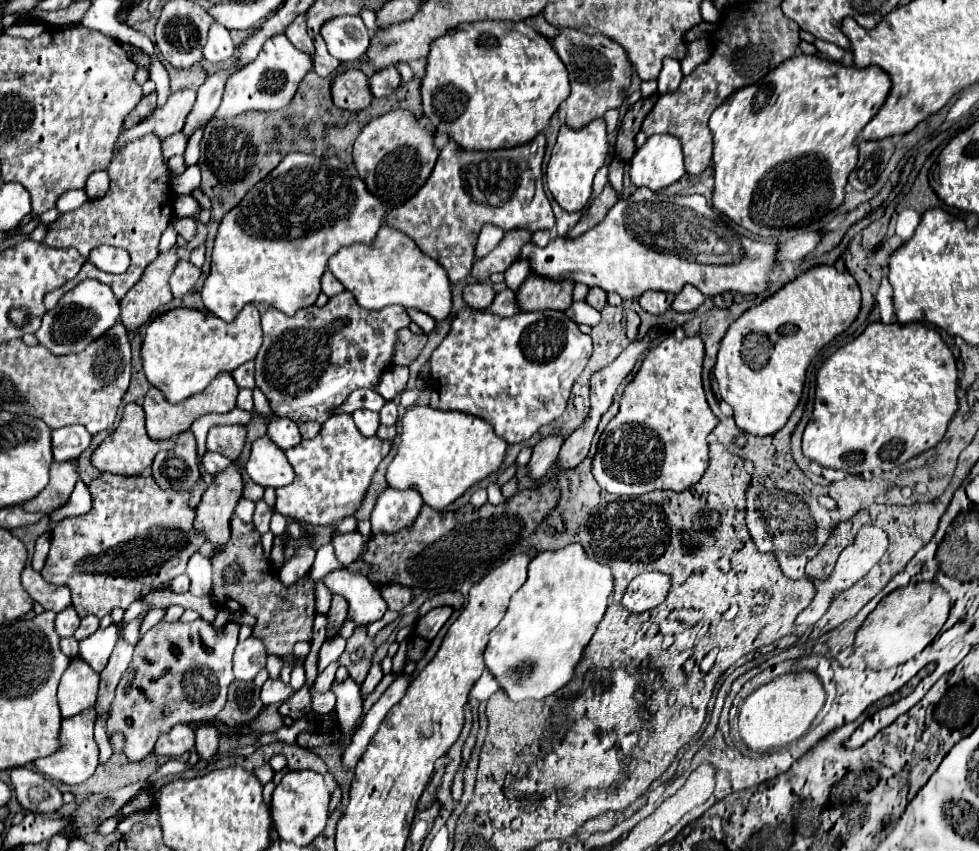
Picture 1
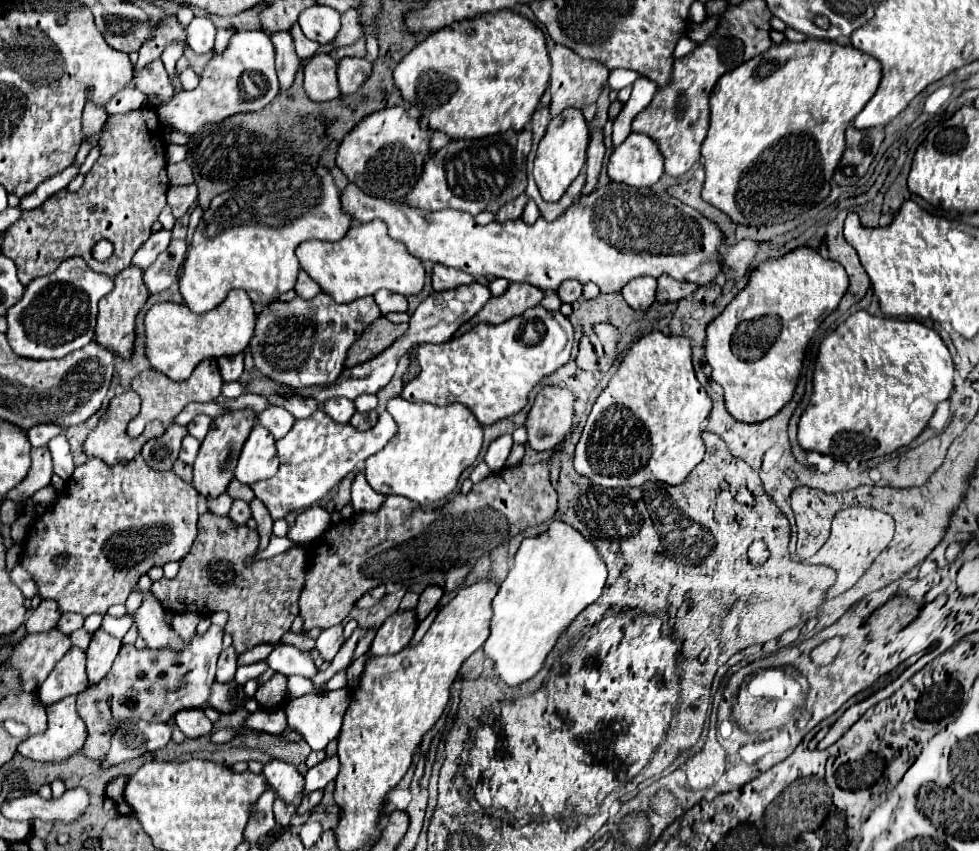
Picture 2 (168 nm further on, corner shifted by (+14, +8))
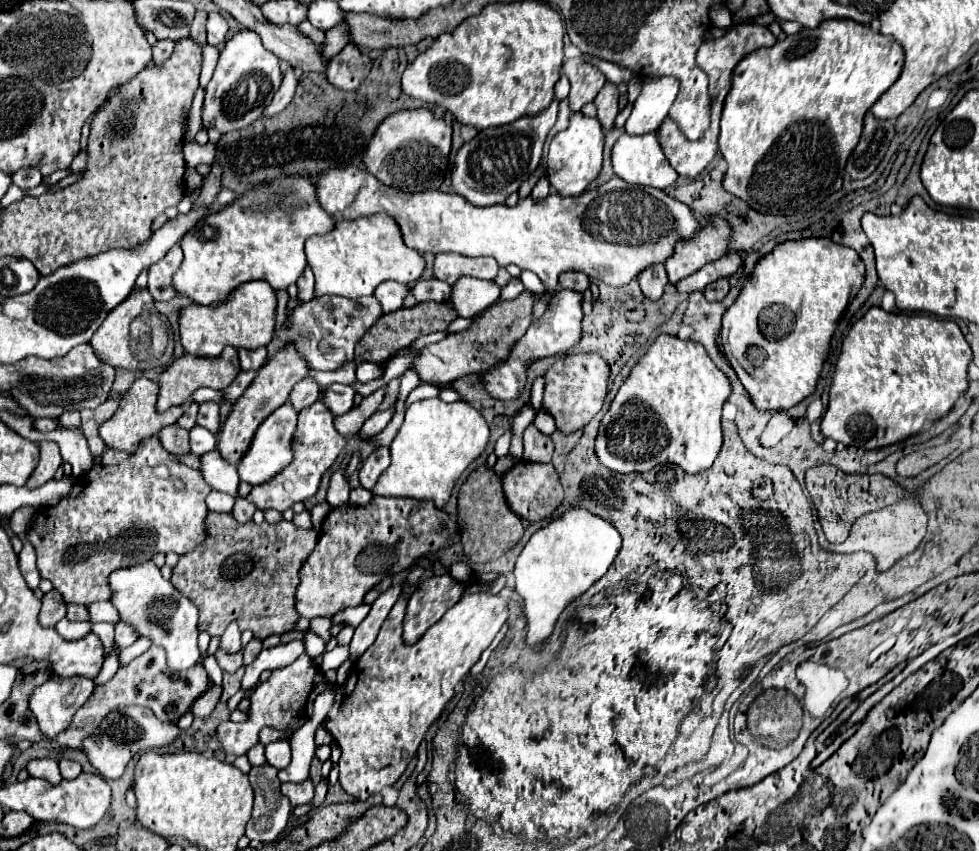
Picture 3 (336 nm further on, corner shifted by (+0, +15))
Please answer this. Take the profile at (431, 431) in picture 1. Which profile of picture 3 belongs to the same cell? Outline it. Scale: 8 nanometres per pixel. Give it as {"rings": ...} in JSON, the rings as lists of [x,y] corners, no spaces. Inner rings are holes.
{"rings":[[[424,399],[416,401],[406,409],[406,419],[404,425],[400,427],[398,435],[390,443],[390,453],[392,453],[392,463],[390,467],[380,475],[376,485],[372,487],[374,495],[382,497],[408,497],[408,499],[418,499],[418,501],[432,501],[438,509],[446,505],[450,499],[450,493],[464,473],[464,469],[484,451],[486,443],[490,437],[490,429],[486,419],[466,401],[456,401],[456,403],[444,403],[440,399]]]}

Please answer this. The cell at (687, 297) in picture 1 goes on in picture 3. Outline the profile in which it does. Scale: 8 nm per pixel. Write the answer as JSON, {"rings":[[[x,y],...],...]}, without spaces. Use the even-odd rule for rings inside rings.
{"rings":[[[710,217],[692,239],[676,243],[674,255],[664,263],[670,283],[678,283],[680,279],[702,269],[706,263],[720,259],[730,249],[730,239],[732,225],[720,217]]]}

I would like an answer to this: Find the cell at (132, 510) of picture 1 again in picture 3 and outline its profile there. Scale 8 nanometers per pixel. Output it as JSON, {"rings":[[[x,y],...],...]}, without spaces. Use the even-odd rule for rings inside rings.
{"rings":[[[156,437],[144,439],[136,453],[108,449],[88,473],[76,479],[68,497],[54,507],[40,507],[36,511],[34,523],[28,529],[28,541],[36,551],[40,577],[52,581],[66,603],[88,605],[94,601],[108,601],[110,587],[106,579],[112,571],[148,561],[156,553],[174,551],[182,555],[194,551],[204,541],[204,517],[208,515],[204,499],[210,491],[202,473],[178,463]]]}

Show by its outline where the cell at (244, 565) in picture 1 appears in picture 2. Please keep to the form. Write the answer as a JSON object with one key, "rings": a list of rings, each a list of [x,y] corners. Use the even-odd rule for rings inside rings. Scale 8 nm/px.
{"rings":[[[206,512],[198,520],[194,548],[182,558],[178,576],[174,580],[162,578],[154,582],[152,592],[172,612],[230,612],[224,632],[230,632],[238,654],[262,642],[274,646],[298,616],[298,596],[306,580],[306,552],[302,548],[290,548],[262,560],[256,558],[256,550],[256,530],[234,524],[228,516]]]}

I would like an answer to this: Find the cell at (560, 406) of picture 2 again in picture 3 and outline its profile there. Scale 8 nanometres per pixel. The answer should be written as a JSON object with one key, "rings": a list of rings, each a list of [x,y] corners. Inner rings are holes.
{"rings":[[[570,353],[560,357],[546,371],[546,389],[544,389],[544,407],[554,415],[556,427],[562,433],[572,433],[584,427],[602,407],[608,395],[610,365],[600,353]]]}

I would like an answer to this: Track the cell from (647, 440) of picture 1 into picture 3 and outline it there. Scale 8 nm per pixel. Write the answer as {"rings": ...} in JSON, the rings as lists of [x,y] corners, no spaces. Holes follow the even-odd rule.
{"rings":[[[658,335],[656,341],[650,345],[650,349],[646,351],[646,355],[636,363],[636,367],[632,369],[632,373],[628,375],[628,379],[622,383],[622,387],[618,389],[608,413],[604,415],[602,423],[600,423],[600,431],[598,431],[598,437],[596,437],[596,455],[600,459],[602,465],[606,465],[608,469],[616,471],[616,473],[644,473],[656,465],[662,465],[662,463],[674,463],[674,465],[680,465],[686,473],[700,473],[704,469],[708,469],[714,459],[718,457],[720,449],[722,449],[722,429],[720,429],[720,413],[722,413],[722,405],[724,401],[730,397],[730,381],[728,377],[712,363],[712,359],[708,357],[708,353],[704,351],[704,347],[700,343],[694,343],[694,341],[682,341],[674,335]]]}

